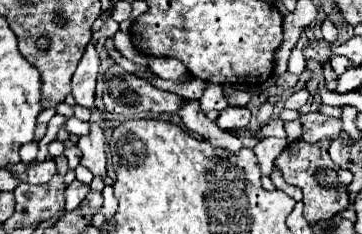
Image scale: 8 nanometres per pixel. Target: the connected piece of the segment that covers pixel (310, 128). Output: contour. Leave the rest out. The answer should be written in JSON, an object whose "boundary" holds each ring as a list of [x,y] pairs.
{"boundary":[[[319,112],[303,114],[301,124],[303,124],[303,140],[307,142],[319,142],[323,138],[337,138],[341,134],[341,120],[319,114]]]}

